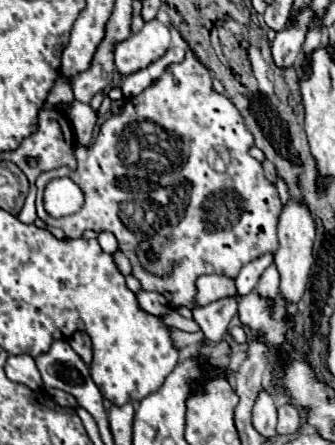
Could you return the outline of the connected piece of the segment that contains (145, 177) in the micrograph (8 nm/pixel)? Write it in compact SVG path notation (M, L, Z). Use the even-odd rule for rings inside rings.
M186 58L184 62L166 66L162 76L142 94L126 98L124 110L104 120L96 140L90 146L78 144L74 148L78 162L74 172L60 166L38 176L36 214L46 226L60 228L68 238L80 238L86 230L112 232L120 250L132 262L134 276L140 280L144 290L164 294L172 308L194 308L198 276L224 274L228 278L236 278L244 264L266 252L278 250L276 224L282 202L276 186L266 180L262 164L248 154L252 144L254 138L236 106L224 94L218 94L212 88L212 72L198 58ZM220 150L226 150L228 156L222 156ZM60 176L72 178L84 190L86 204L72 216L52 218L42 206L42 194L44 186L52 178ZM148 252L156 254L156 260L150 260Z

